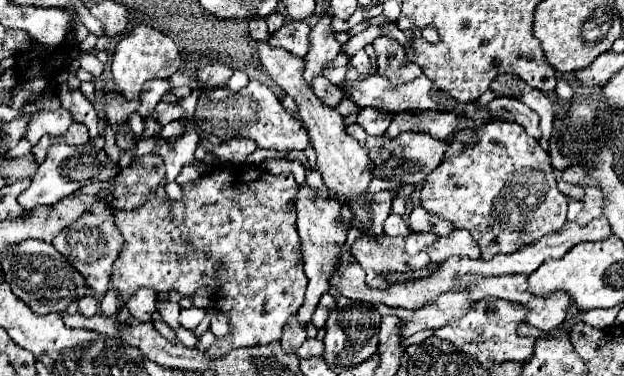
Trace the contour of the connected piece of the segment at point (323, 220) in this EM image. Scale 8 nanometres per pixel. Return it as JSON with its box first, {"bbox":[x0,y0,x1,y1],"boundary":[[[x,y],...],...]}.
{"bbox":[297,185,347,325],"boundary":[[[305,185],[299,189],[297,195],[297,229],[299,229],[299,237],[301,237],[301,253],[303,253],[303,261],[305,261],[305,273],[309,279],[307,291],[305,291],[305,303],[301,305],[301,309],[297,311],[297,321],[301,325],[309,325],[315,305],[319,303],[319,297],[329,291],[329,279],[333,269],[337,269],[339,261],[341,261],[341,251],[345,245],[345,237],[347,237],[347,225],[341,225],[337,221],[341,213],[341,205],[335,201],[327,201],[323,199],[323,193]]]}

